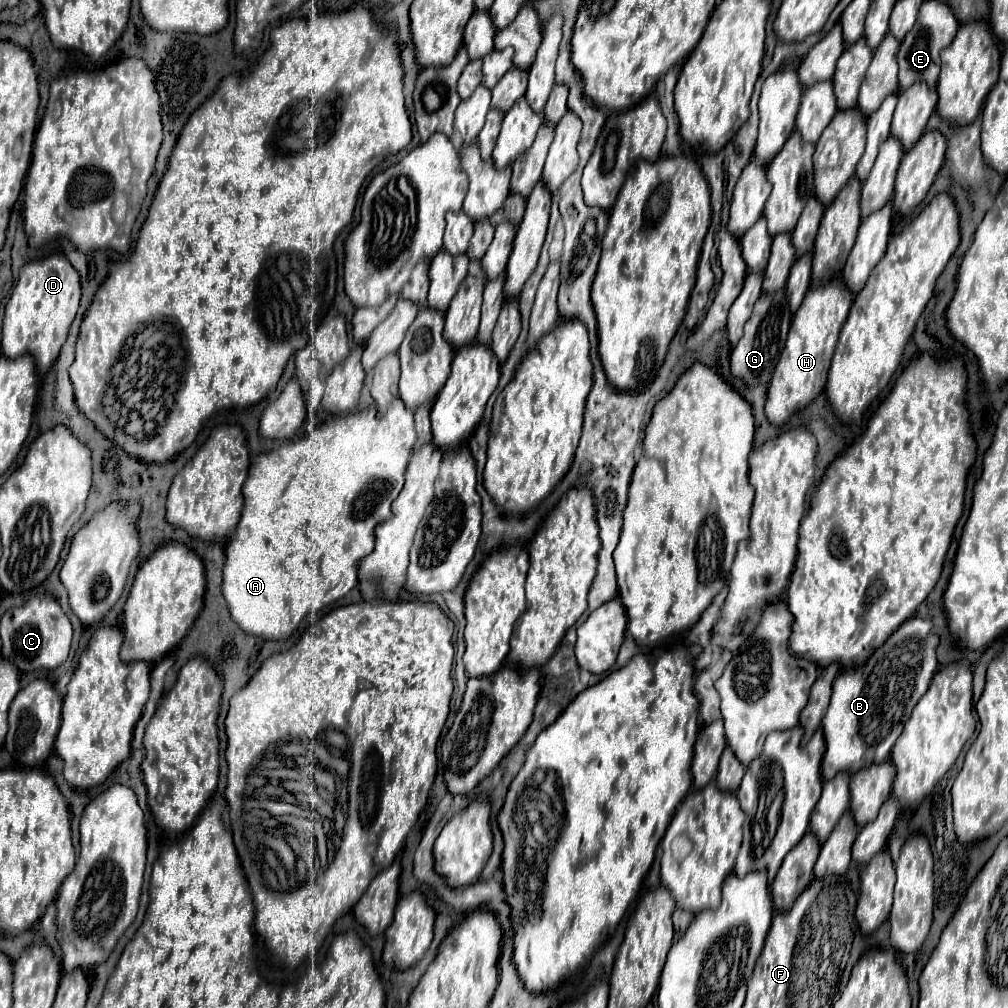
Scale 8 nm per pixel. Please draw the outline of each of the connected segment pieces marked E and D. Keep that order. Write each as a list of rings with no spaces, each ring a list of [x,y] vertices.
[[[923,1],[917,15],[917,25],[913,25],[913,29],[905,35],[897,51],[899,93],[907,91],[917,81],[925,81],[929,87],[935,87],[941,71],[941,51],[953,41],[957,29],[959,21],[955,19],[949,5],[945,5],[943,1]]]
[[[57,253],[41,261],[31,261],[23,265],[19,281],[5,305],[1,341],[3,355],[9,359],[17,359],[19,355],[29,353],[35,359],[39,375],[45,377],[55,363],[61,345],[65,343],[65,337],[69,335],[69,327],[79,309],[79,297],[79,273],[69,265],[65,255]]]

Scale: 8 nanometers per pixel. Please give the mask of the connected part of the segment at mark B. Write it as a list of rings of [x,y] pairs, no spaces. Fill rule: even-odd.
[[[911,617],[869,657],[863,667],[847,669],[837,677],[833,683],[831,705],[823,717],[823,781],[833,779],[837,773],[853,775],[869,765],[889,759],[903,725],[935,675],[937,643],[939,639],[931,635],[931,621]]]

